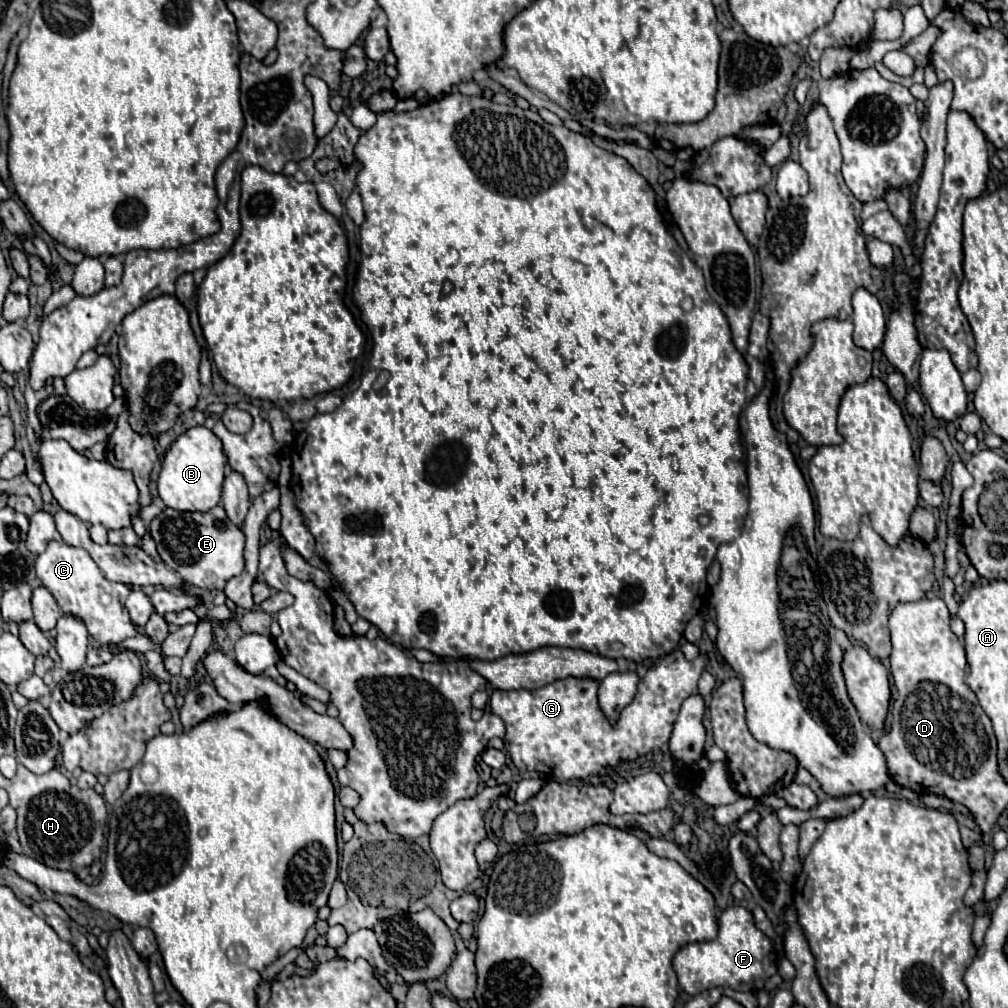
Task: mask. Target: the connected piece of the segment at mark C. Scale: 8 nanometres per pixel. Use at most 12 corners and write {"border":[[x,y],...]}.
{"border":[[50,541],[36,575],[94,641],[138,635],[130,589],[86,549]]}

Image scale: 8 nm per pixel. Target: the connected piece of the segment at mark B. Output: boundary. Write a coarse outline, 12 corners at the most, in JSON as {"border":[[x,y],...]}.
{"border":[[206,427],[178,435],[158,495],[178,511],[220,503],[226,457]]}

